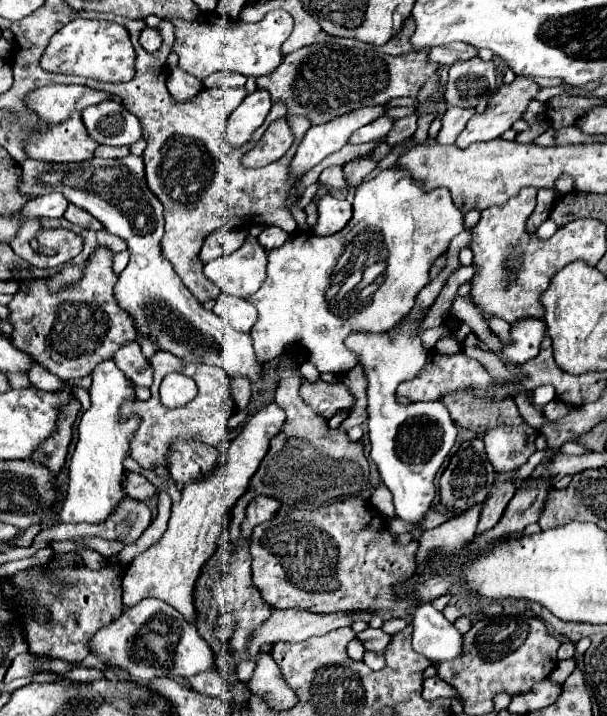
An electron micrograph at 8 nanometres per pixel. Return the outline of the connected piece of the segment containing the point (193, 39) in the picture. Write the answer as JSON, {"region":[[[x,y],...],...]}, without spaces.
{"region":[[[282,9],[270,11],[258,23],[238,23],[238,21],[234,23],[216,11],[214,13],[202,11],[202,15],[198,15],[198,19],[194,21],[184,21],[184,19],[164,19],[164,21],[170,21],[174,25],[176,41],[172,45],[172,53],[178,55],[180,59],[178,65],[186,73],[198,79],[206,79],[208,75],[218,71],[236,71],[246,77],[268,75],[280,65],[282,61],[280,47],[292,33],[292,17]]]}

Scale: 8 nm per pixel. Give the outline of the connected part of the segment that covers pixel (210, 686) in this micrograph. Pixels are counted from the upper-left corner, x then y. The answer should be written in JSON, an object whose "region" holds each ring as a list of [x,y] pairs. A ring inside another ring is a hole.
{"region":[[[208,671],[208,673],[200,673],[196,677],[188,679],[192,691],[198,691],[202,695],[208,697],[224,697],[224,693],[228,693],[226,681],[222,679],[222,675],[218,671]]]}

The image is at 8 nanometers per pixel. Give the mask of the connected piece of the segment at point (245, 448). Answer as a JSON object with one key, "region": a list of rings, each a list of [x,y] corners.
{"region":[[[270,403],[266,409],[258,411],[256,415],[250,415],[248,423],[240,429],[238,437],[226,447],[224,467],[218,473],[206,475],[200,481],[186,483],[180,503],[172,505],[168,529],[162,539],[144,553],[140,553],[126,569],[126,575],[122,579],[122,603],[126,607],[138,605],[146,597],[156,597],[176,607],[190,623],[196,623],[194,585],[200,577],[202,565],[214,553],[216,541],[222,533],[224,523],[228,523],[230,519],[234,503],[246,493],[248,481],[264,459],[270,439],[282,429],[284,421],[286,415],[276,403]]]}

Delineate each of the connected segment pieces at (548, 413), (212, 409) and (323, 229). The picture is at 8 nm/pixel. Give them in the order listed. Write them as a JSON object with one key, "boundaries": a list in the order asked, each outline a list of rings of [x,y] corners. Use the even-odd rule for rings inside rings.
{"boundaries":[[[[554,399],[554,401],[551,401],[544,406],[543,415],[549,421],[554,421],[554,419],[560,419],[564,417],[564,415],[568,415],[570,411],[572,411],[572,407],[570,407],[570,405],[566,405],[566,403],[562,403],[562,401]]],[[[158,351],[149,359],[149,364],[154,370],[154,379],[150,385],[151,398],[146,401],[140,399],[126,401],[120,407],[120,419],[128,419],[130,415],[140,417],[138,431],[134,431],[132,441],[130,441],[130,457],[138,461],[140,467],[154,469],[158,465],[168,465],[166,459],[176,439],[200,439],[200,443],[218,447],[228,435],[228,419],[234,415],[234,399],[230,395],[228,375],[220,367],[214,367],[214,365],[204,365],[204,363],[184,365],[178,357],[164,351]],[[172,372],[181,372],[194,379],[198,385],[198,395],[188,405],[176,407],[176,409],[164,407],[160,403],[159,395],[159,386],[164,375]]],[[[324,195],[318,201],[318,211],[320,211],[318,225],[314,227],[314,233],[318,237],[338,233],[352,219],[352,205],[346,199],[338,199],[332,195]]]]}

